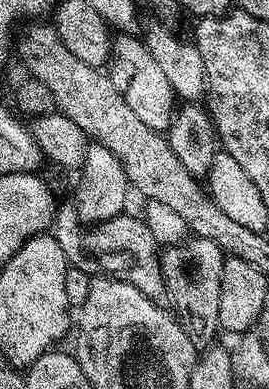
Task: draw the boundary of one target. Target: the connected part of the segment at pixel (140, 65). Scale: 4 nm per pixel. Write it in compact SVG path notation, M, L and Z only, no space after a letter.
M116 33L111 39L111 57L109 59L109 73L113 80L113 88L125 96L125 104L138 116L148 128L165 132L171 127L171 121L177 109L177 95L173 84L169 84L169 76L164 76L157 60L153 60L153 52L149 52L146 41L136 34Z

